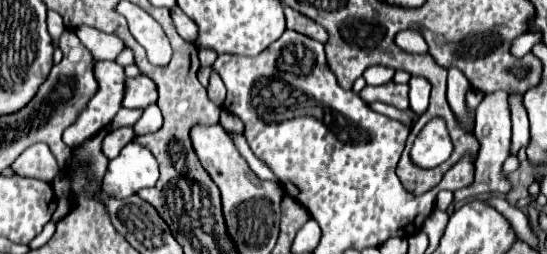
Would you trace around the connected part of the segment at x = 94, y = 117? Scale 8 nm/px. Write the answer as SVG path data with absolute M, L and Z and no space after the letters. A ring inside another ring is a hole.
M98 62L96 80L98 92L90 98L62 136L64 144L70 148L78 148L86 138L92 138L98 134L98 130L104 130L122 106L124 68L120 68L116 62Z

